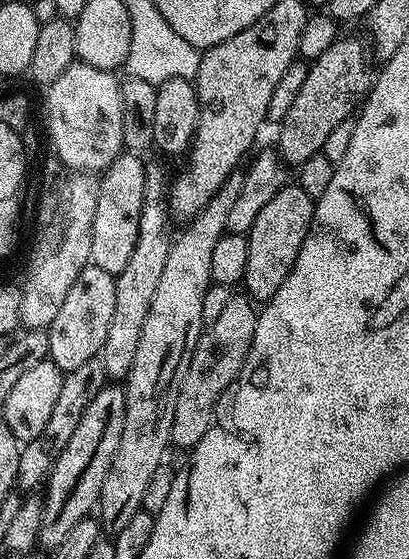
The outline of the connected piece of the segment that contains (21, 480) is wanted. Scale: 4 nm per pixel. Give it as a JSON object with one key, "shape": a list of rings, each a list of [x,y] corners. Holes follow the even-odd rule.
{"shape":[[[98,358],[91,362],[83,362],[83,366],[78,366],[75,370],[64,373],[63,387],[59,389],[59,404],[48,420],[47,426],[43,429],[43,434],[34,440],[26,440],[21,444],[19,454],[19,470],[17,471],[16,487],[29,488],[25,490],[37,490],[49,479],[49,472],[55,466],[59,454],[63,454],[63,446],[71,442],[71,434],[75,434],[75,426],[79,426],[79,418],[83,414],[85,405],[99,394],[101,388],[106,387],[107,377],[103,370],[103,362]],[[69,404],[77,404],[72,408]]]}

